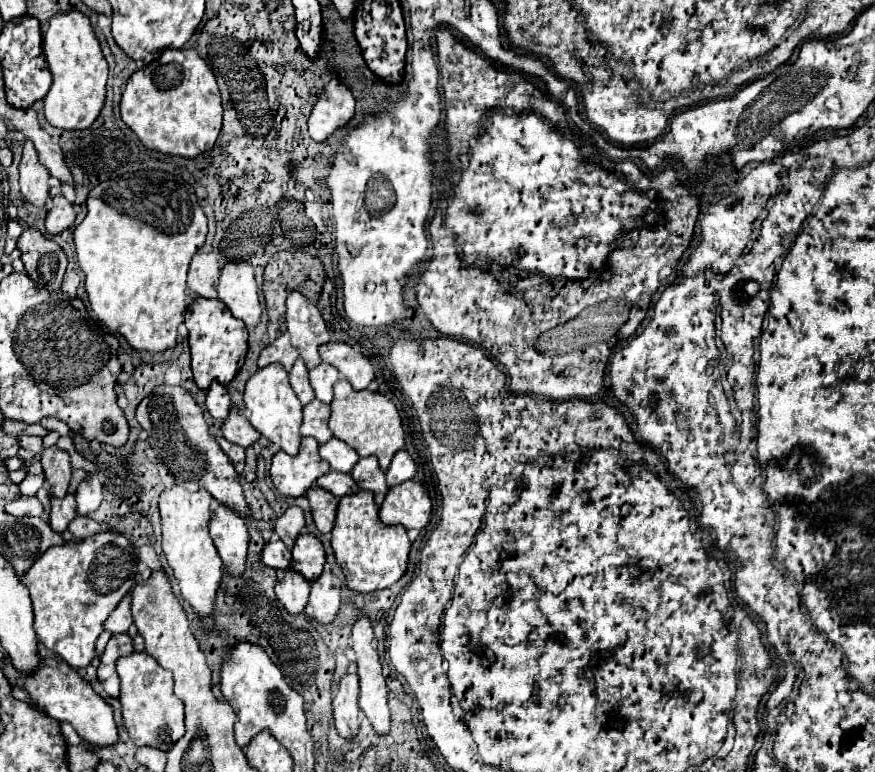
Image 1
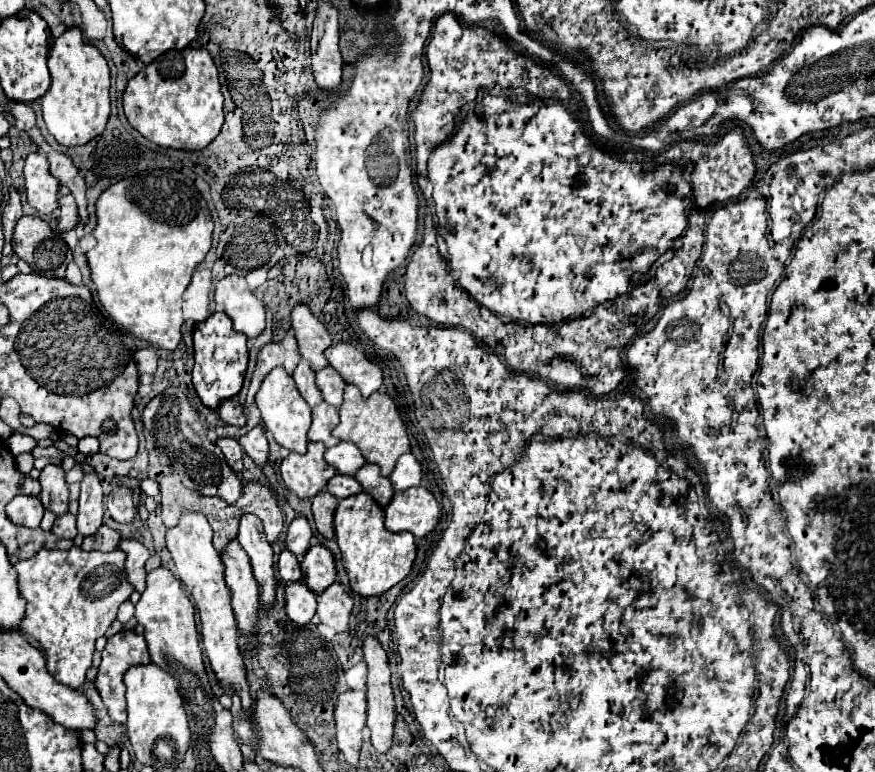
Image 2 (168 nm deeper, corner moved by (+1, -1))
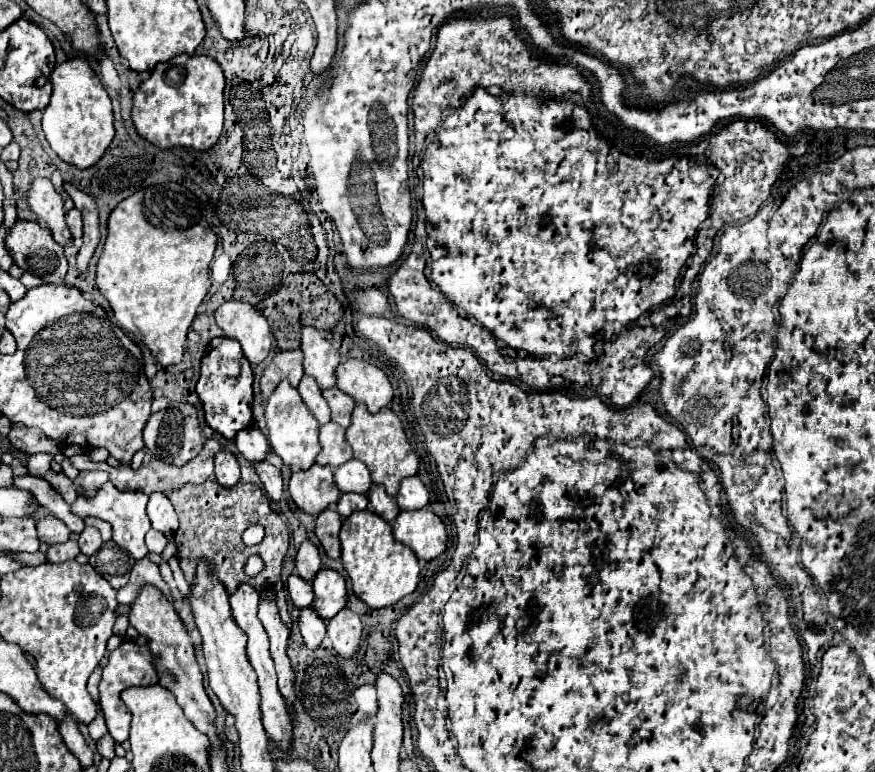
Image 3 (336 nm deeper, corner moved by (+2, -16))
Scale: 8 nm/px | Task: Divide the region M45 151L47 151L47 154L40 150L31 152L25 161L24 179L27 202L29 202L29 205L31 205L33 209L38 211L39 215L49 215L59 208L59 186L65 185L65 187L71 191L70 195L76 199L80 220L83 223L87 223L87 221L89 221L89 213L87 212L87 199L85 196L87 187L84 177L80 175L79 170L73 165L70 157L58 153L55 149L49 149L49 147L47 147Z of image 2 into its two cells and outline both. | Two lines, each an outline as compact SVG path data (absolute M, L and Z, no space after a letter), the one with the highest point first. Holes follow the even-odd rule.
M45 149L47 151L46 157L50 164L50 173L60 182L60 185L69 188L70 195L76 199L78 205L78 215L83 223L89 221L89 213L87 212L87 199L86 199L86 181L79 173L79 170L71 158L67 155L58 153L55 149Z
M31 152L24 166L26 200L41 216L49 215L59 208L60 182L50 173L46 153Z

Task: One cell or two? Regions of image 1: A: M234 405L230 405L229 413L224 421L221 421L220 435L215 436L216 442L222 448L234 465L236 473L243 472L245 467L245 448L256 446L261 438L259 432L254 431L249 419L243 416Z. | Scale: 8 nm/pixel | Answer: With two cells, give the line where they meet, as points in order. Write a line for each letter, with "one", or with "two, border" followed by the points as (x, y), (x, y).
A: two, border (220, 434), (232, 442), (244, 449)

